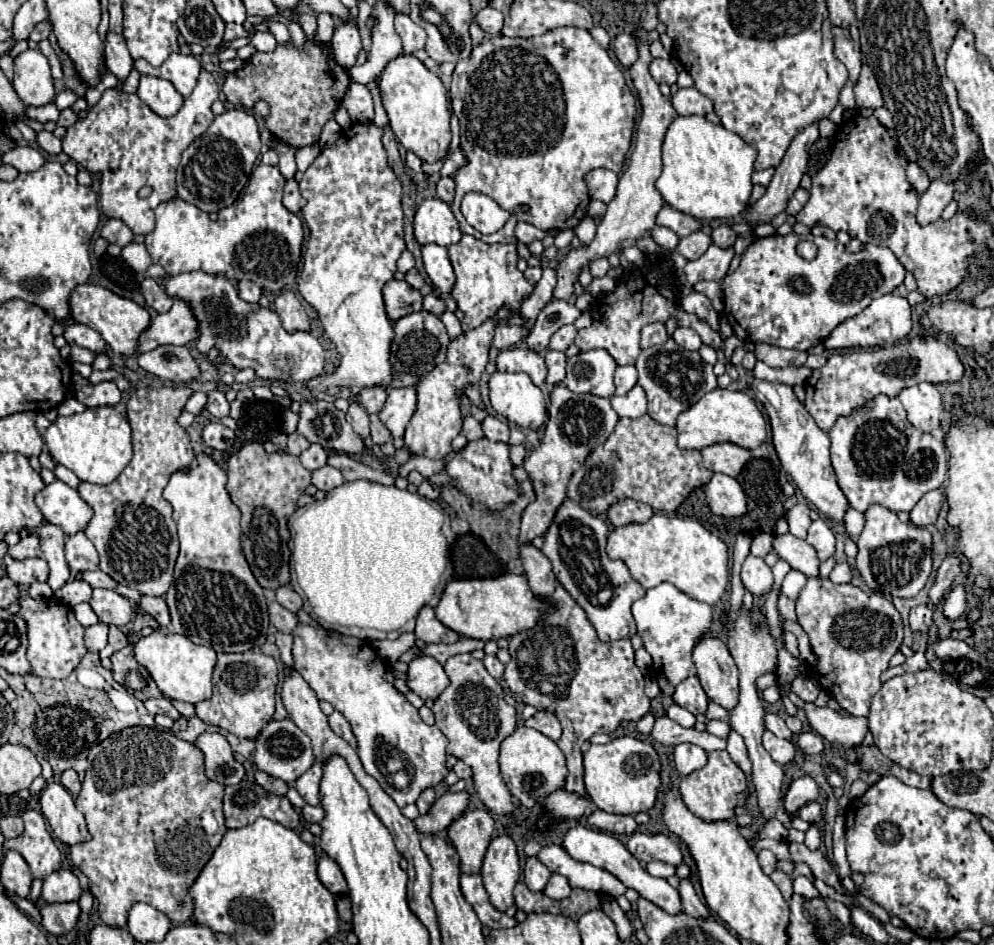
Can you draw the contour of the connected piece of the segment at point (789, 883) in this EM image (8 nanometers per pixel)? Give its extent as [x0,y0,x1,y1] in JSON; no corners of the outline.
[771,871,793,901]

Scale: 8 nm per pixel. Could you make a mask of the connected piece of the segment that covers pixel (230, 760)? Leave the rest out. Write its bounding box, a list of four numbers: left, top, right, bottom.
[195,733,245,785]

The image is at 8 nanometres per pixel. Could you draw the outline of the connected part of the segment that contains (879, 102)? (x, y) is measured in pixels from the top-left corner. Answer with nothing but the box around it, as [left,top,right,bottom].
[853,65,885,109]

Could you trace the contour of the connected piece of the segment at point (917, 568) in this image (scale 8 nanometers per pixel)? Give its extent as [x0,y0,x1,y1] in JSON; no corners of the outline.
[857,505,931,599]

